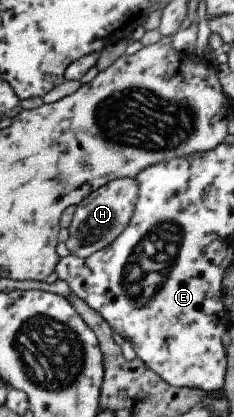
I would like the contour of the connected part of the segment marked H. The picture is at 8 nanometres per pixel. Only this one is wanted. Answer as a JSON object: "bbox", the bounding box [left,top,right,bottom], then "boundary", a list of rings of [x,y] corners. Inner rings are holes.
{"bbox":[66,178,139,258],"boundary":[[[118,178],[93,191],[82,203],[77,205],[72,222],[68,227],[69,238],[66,241],[70,253],[81,258],[90,258],[120,237],[133,217],[135,203],[139,195],[139,185],[134,178]]]}

